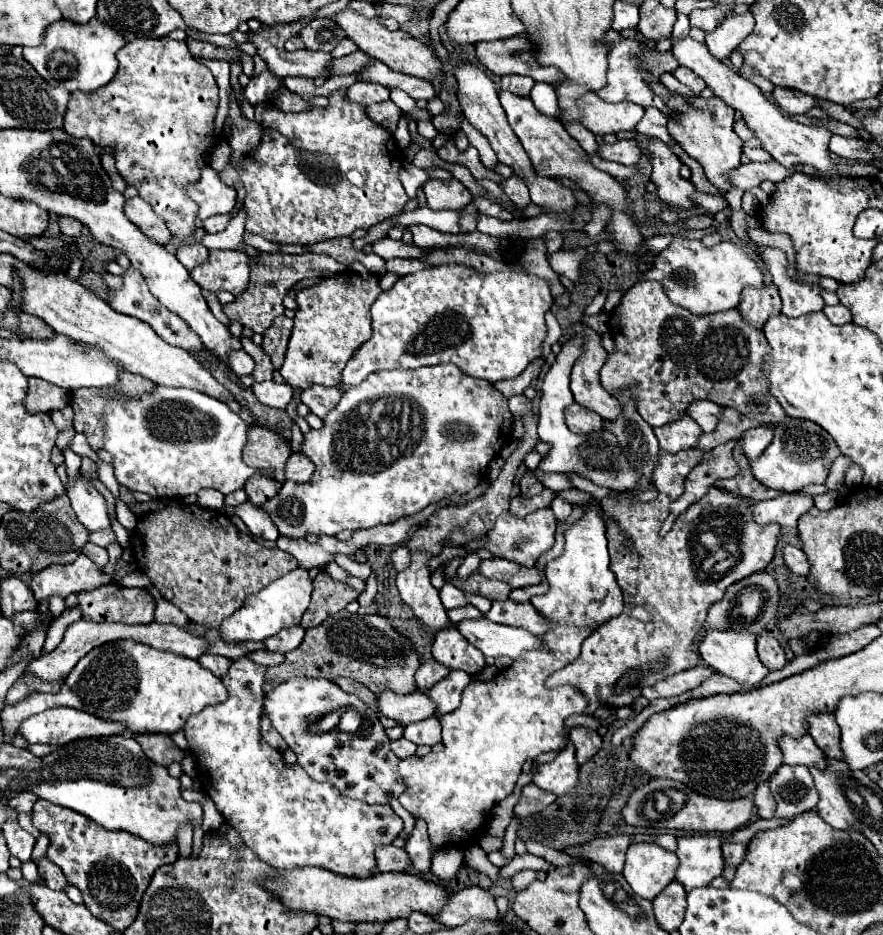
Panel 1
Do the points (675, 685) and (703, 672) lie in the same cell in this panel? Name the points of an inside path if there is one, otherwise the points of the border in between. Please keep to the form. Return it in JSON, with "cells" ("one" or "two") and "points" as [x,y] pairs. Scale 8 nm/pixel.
{"cells":"one","points":[[678,681]]}

